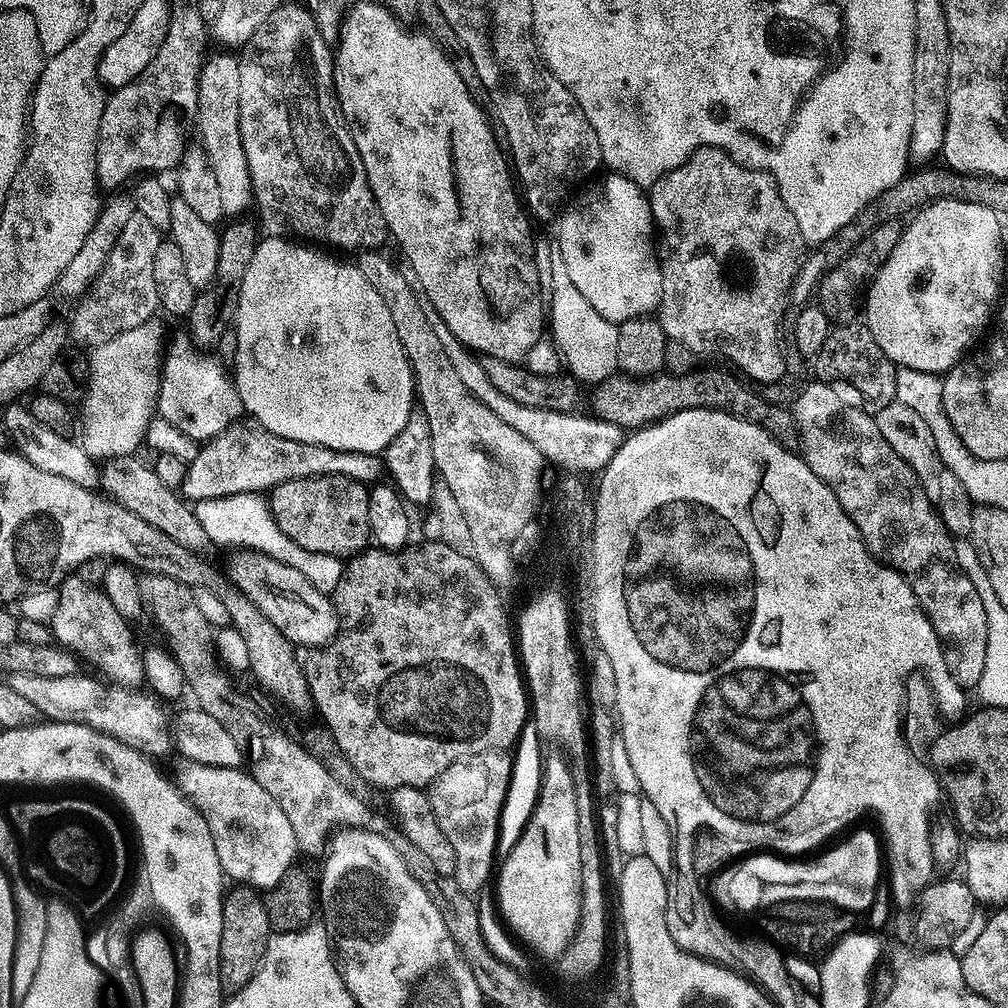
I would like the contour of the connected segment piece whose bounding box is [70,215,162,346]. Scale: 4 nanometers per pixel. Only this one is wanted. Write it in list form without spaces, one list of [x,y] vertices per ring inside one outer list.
[[[132,216],[130,222],[122,226],[122,234],[118,234],[118,242],[114,242],[114,250],[110,250],[108,265],[80,298],[76,313],[70,319],[73,341],[95,346],[126,330],[134,330],[134,326],[142,326],[157,315],[160,299],[154,286],[154,253],[161,239],[161,229],[141,216]]]

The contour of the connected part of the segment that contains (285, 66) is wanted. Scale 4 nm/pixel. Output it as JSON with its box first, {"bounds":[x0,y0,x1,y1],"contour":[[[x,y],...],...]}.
{"bounds":[238,2,389,250],"contour":[[[292,2],[285,3],[284,7],[279,8],[255,34],[248,43],[243,45],[239,53],[240,77],[242,87],[238,90],[238,114],[240,115],[240,133],[242,134],[242,146],[246,150],[246,162],[250,170],[252,179],[252,193],[254,195],[255,207],[260,207],[260,220],[258,224],[264,228],[269,237],[272,238],[295,238],[300,242],[315,242],[320,246],[333,244],[336,248],[352,248],[351,250],[364,249],[376,250],[381,247],[383,240],[389,239],[388,227],[386,226],[382,214],[372,197],[372,191],[368,186],[362,160],[356,147],[352,142],[352,136],[348,133],[348,126],[340,116],[340,107],[336,105],[336,93],[332,90],[332,57],[334,55],[330,44],[324,41],[324,36],[320,33],[320,28],[316,25],[317,17],[312,15],[306,8],[299,8]]]}

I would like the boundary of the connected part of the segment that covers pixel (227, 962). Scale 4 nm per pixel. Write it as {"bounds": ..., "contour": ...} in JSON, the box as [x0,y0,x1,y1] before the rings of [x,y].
{"bounds":[220,886,270,993],"contour":[[[232,886],[224,893],[222,906],[222,942],[223,953],[220,956],[220,986],[225,993],[239,992],[240,988],[252,981],[252,975],[264,956],[264,947],[270,929],[267,918],[265,897],[255,888]]]}

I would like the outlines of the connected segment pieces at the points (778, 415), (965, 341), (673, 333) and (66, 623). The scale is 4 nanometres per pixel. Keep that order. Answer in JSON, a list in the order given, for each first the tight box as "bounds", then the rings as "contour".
[{"bounds":[591,366,800,448],"contour":[[[696,366],[691,372],[686,373],[661,370],[655,376],[615,374],[595,385],[591,392],[595,415],[608,424],[615,424],[621,430],[647,428],[649,424],[657,424],[668,416],[691,408],[714,408],[718,412],[731,412],[758,425],[762,430],[769,432],[784,448],[800,448],[800,427],[796,424],[791,407],[773,402],[760,394],[755,396],[738,377],[731,376],[720,368]]]},{"bounds":[862,198,1004,374],"contour":[[[945,198],[925,204],[907,221],[909,224],[903,225],[898,238],[898,246],[894,246],[894,254],[890,254],[890,258],[884,260],[884,265],[876,270],[876,276],[869,284],[866,299],[862,304],[863,323],[868,325],[870,334],[874,334],[874,342],[878,342],[878,346],[882,346],[882,354],[886,354],[886,358],[898,362],[899,367],[902,368],[943,374],[969,355],[970,349],[973,347],[971,344],[980,335],[982,335],[981,337],[985,335],[984,327],[987,326],[988,319],[990,319],[990,324],[1002,300],[1002,297],[1000,297],[1000,279],[1004,276],[1004,264],[1000,261],[1000,247],[1003,246],[1004,240],[1000,237],[1000,220],[1001,217],[998,213],[986,206],[955,198]]]},{"bounds":[647,148,806,368],"contour":[[[699,148],[694,150],[694,154],[690,154],[690,158],[686,158],[686,162],[682,162],[682,166],[678,166],[674,170],[667,172],[662,178],[658,178],[651,185],[651,190],[647,193],[649,206],[652,209],[652,223],[655,225],[655,231],[658,233],[658,247],[655,249],[655,256],[659,260],[662,276],[661,296],[658,307],[658,319],[664,328],[664,333],[668,335],[669,340],[677,340],[686,346],[690,346],[690,350],[696,354],[702,352],[717,352],[720,356],[725,356],[728,360],[733,360],[736,364],[760,364],[762,366],[770,366],[770,368],[780,368],[780,356],[776,356],[776,351],[782,347],[780,340],[780,319],[784,316],[784,311],[788,308],[788,300],[792,296],[792,283],[796,280],[796,276],[800,272],[800,265],[806,255],[806,245],[802,238],[802,230],[798,230],[798,222],[794,222],[794,214],[790,214],[790,210],[786,210],[786,202],[782,202],[782,194],[776,185],[776,179],[772,177],[766,170],[759,168],[747,168],[744,164],[739,164],[737,160],[731,160],[721,148]]]},{"bounds":[50,574,141,682],"contour":[[[68,574],[55,593],[53,616],[50,627],[55,643],[59,647],[75,652],[77,657],[89,660],[108,672],[113,672],[120,682],[132,682],[138,676],[141,653],[132,645],[129,624],[125,617],[111,605],[107,595],[95,584],[85,582],[79,574]]]}]

